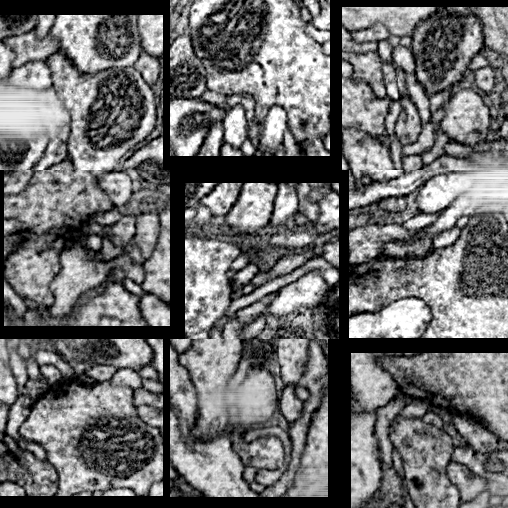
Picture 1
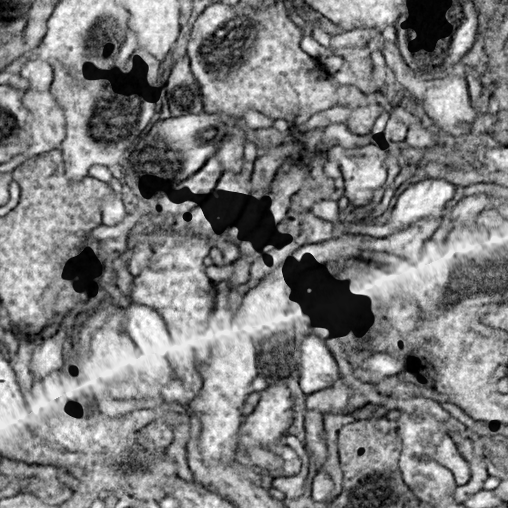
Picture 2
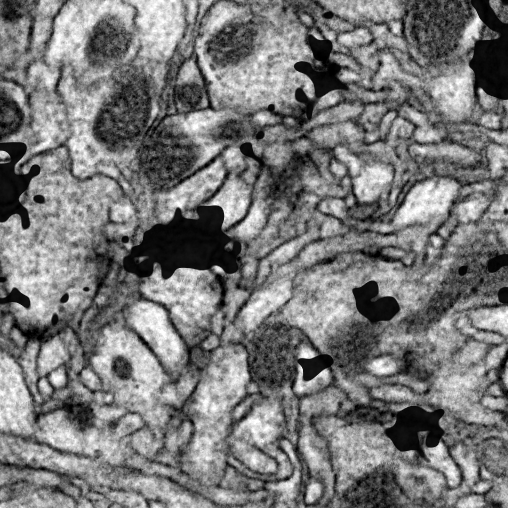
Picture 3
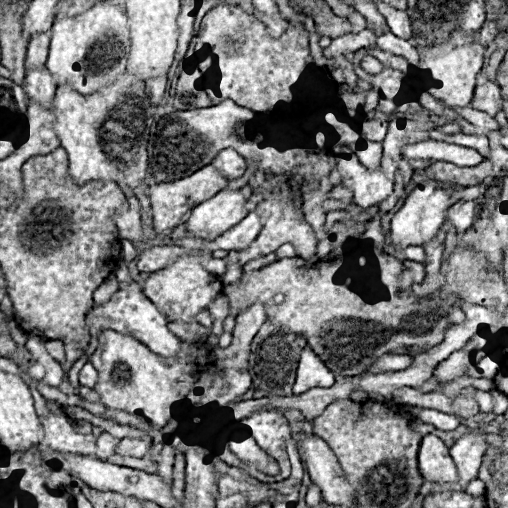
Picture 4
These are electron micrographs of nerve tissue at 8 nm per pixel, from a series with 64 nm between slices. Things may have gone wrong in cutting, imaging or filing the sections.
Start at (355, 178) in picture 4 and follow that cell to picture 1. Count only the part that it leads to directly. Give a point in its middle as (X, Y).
(370, 162)

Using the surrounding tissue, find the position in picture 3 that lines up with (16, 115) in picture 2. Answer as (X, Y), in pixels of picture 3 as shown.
(23, 112)

